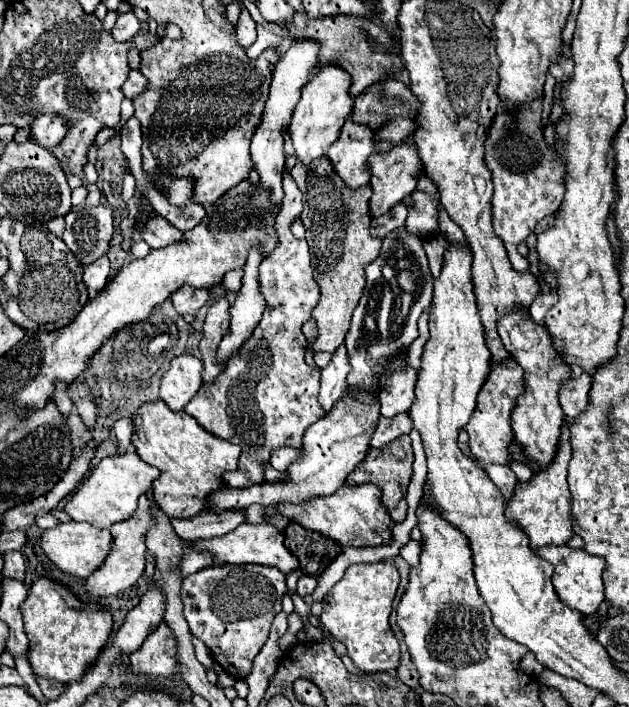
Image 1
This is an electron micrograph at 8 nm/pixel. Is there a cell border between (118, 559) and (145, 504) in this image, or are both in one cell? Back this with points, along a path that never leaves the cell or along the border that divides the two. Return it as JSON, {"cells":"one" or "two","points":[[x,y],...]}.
{"cells":"one","points":[[134,531]]}

